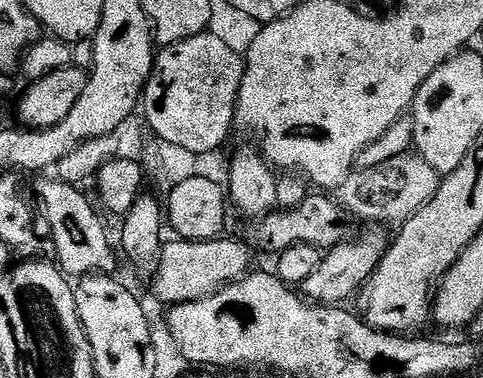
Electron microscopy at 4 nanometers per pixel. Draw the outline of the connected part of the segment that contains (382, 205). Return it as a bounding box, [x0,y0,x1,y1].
[337,150,441,226]

